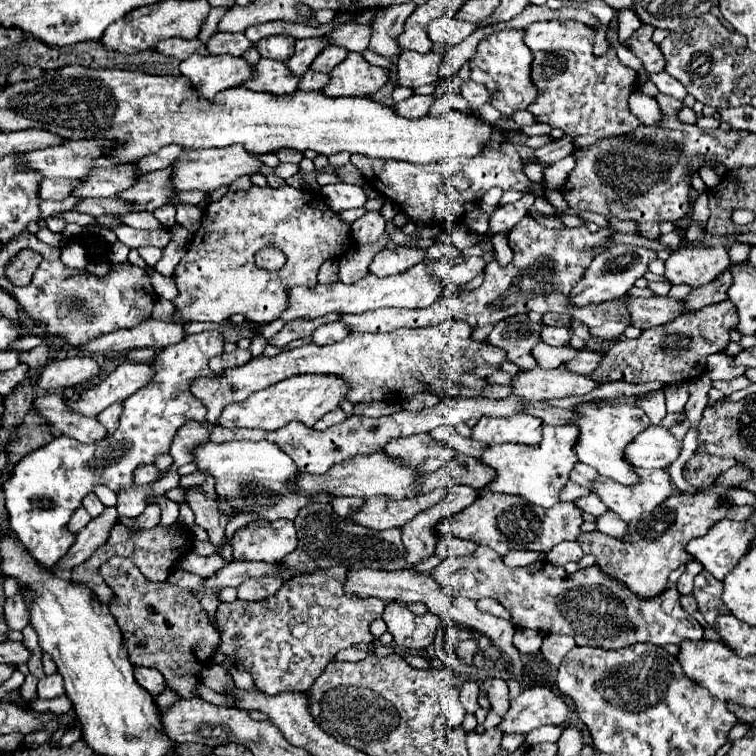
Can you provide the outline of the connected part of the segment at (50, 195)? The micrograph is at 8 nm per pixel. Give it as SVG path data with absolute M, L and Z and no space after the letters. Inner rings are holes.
M46 179L40 183L40 197L46 201L64 201L80 183L80 179Z

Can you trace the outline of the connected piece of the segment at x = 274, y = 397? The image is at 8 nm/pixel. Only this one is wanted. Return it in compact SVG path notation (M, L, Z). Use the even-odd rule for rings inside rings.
M296 375L290 379L284 379L260 393L250 395L246 401L232 403L224 413L220 415L220 425L224 427L252 427L252 429L266 429L274 431L290 421L302 421L306 427L312 427L318 419L322 419L326 413L340 407L340 403L346 399L348 393L348 381L334 375Z

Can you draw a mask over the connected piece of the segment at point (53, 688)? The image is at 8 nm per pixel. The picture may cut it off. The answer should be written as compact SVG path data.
M60 673L46 675L38 681L38 699L54 699L60 697L62 693L64 693L64 685Z

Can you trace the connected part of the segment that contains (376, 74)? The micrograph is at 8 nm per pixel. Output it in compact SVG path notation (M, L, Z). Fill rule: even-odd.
M348 53L346 61L336 65L336 69L332 69L330 75L332 81L328 81L328 85L324 87L324 95L370 97L384 87L384 83L390 77L390 71L370 65L362 53Z

